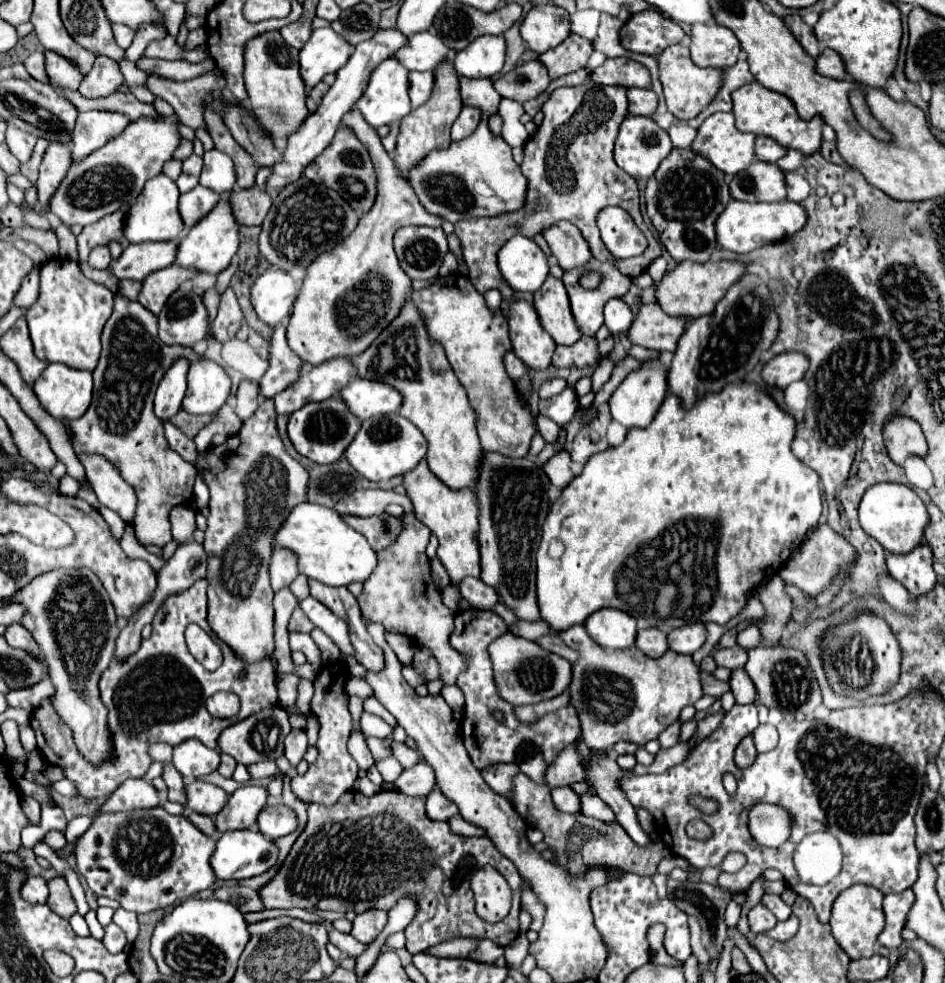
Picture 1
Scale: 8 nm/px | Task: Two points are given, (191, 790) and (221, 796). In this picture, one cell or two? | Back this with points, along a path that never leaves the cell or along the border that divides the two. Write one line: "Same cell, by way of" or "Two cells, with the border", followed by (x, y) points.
Same cell, by way of (200, 797), (212, 795)

